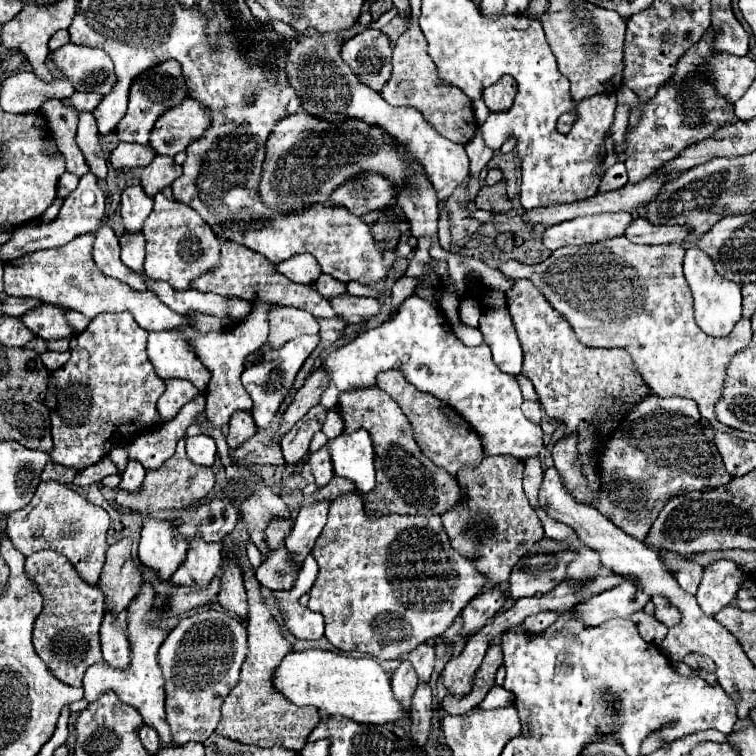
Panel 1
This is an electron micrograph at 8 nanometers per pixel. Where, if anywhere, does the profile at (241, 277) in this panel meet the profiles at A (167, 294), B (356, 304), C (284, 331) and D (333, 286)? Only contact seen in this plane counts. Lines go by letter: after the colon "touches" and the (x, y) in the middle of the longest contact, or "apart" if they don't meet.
A: touches (221, 294)
B: touches (334, 309)
C: touches (300, 309)
D: touches (320, 293)

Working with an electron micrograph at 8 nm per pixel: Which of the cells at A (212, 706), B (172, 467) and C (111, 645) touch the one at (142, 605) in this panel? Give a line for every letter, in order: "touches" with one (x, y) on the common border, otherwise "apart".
A: touches (164, 690)
B: apart
C: touches (128, 651)

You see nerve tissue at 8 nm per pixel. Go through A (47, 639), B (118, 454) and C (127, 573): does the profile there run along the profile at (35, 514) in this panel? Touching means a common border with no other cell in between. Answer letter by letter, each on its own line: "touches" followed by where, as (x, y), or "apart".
A: touches (68, 561)
B: apart
C: touches (104, 564)

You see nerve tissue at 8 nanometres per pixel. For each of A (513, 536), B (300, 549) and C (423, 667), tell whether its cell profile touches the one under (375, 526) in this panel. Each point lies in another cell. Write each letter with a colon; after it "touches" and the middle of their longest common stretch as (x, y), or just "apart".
A: touches (458, 552)
B: touches (323, 527)
C: touches (419, 644)

